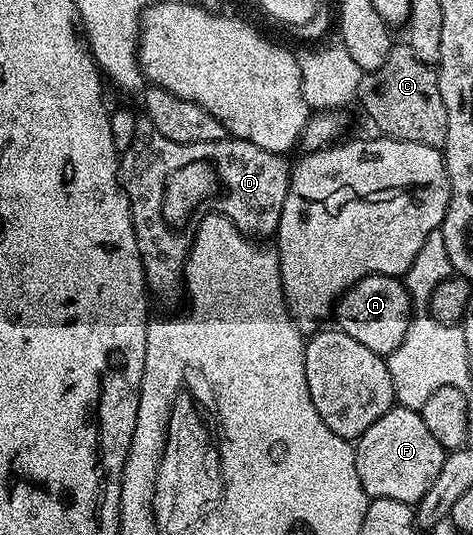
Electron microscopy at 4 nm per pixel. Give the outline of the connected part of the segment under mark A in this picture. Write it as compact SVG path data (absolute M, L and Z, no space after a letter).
M367 275L339 298L336 304L336 327L337 330L348 333L348 337L356 337L360 345L368 345L372 353L385 357L401 345L404 333L408 333L412 318L410 306L410 292L406 290L405 282L401 278L392 275Z

